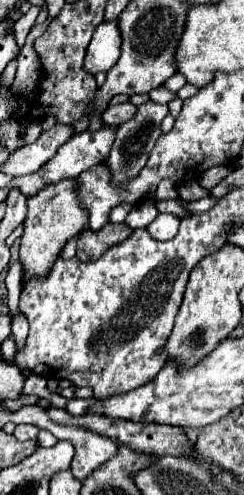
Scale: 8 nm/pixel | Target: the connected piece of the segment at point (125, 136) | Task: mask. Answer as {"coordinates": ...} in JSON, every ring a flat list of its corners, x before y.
{"coordinates":[[147,101,137,107,137,113,129,121,123,121,115,129,115,143,111,147,107,163,109,167,113,167,113,175,117,175,117,179,127,179,129,175,137,175,137,171,141,171,141,167,147,163,149,151,153,149,157,137,161,135,161,121,167,113,169,113,167,105]]}

